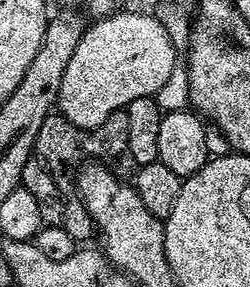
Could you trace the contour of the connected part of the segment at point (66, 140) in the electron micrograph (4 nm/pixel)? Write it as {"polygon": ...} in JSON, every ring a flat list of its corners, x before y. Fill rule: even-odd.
{"polygon":[[124,110,112,112,107,122,103,122,96,130,75,126,66,116,60,114,50,114,43,118,43,126,39,126,39,134,33,143,33,155,23,166,21,184,39,204,39,214,45,224,59,226,59,230,67,230,67,234,71,234,77,242,88,241,85,239,94,235,93,219,83,206,81,197,76,194,61,196,61,188,49,168,61,168,68,160,81,162,92,158,97,162,113,162,109,160,115,159,116,156,124,157,129,151,128,117]]}

